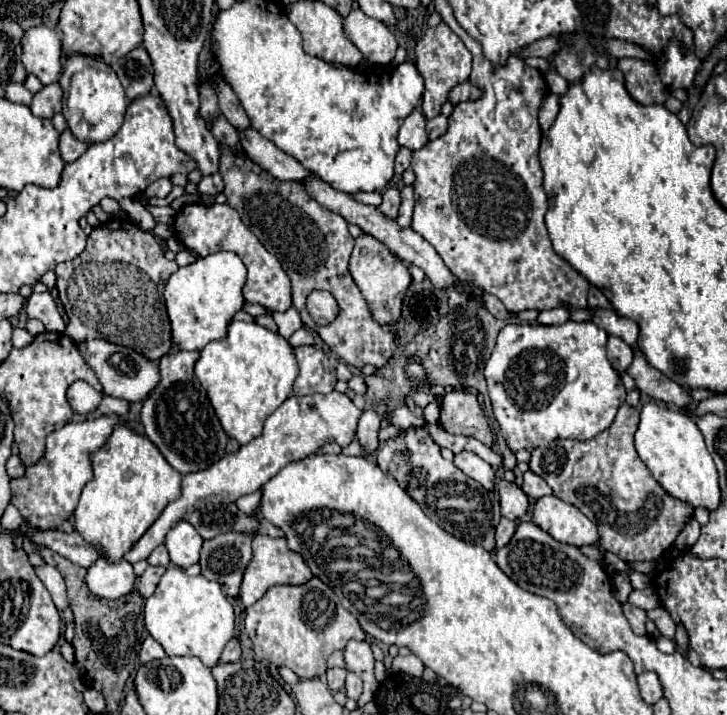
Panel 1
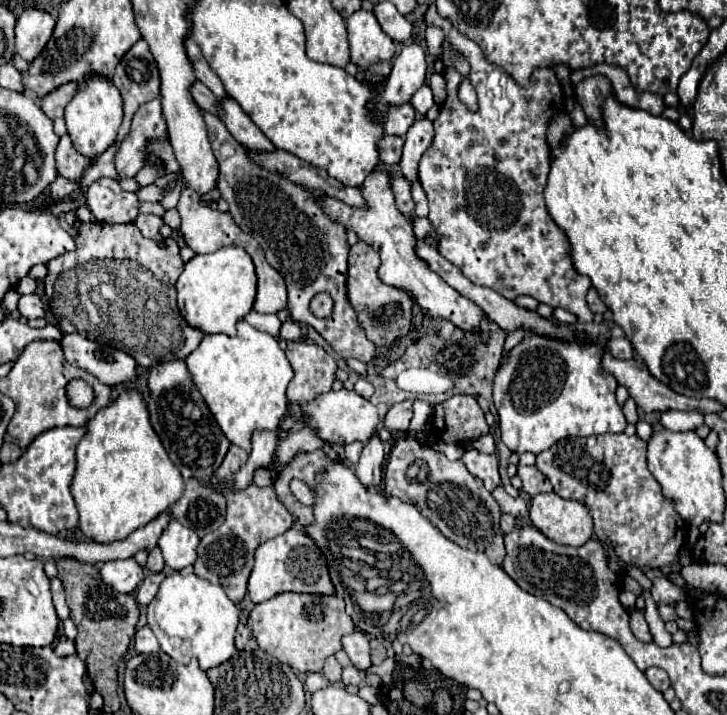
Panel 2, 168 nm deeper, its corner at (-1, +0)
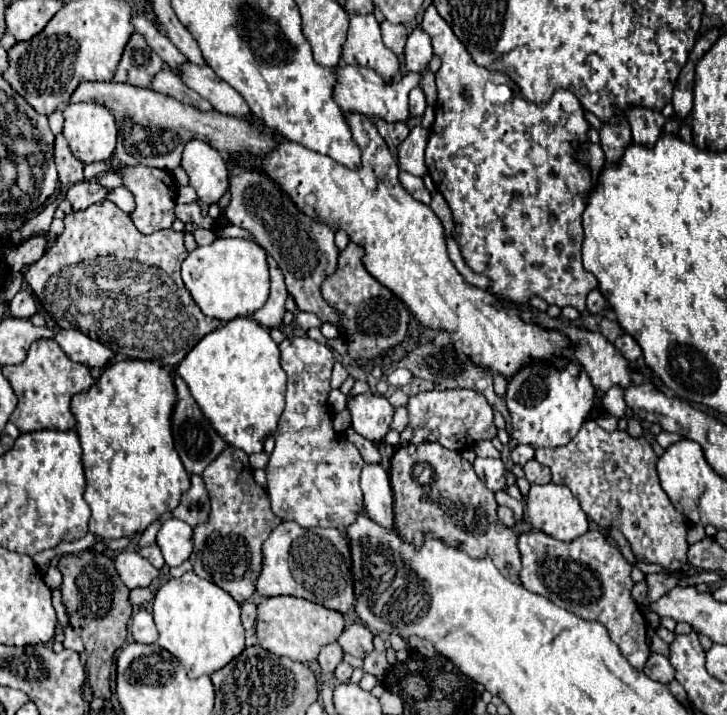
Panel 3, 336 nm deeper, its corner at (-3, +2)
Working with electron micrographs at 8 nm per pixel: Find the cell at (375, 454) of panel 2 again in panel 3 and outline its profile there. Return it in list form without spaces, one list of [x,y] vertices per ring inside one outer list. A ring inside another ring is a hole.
[[[381,464],[363,466],[361,490],[365,496],[367,516],[383,528],[393,528],[393,490],[389,484],[389,474]]]

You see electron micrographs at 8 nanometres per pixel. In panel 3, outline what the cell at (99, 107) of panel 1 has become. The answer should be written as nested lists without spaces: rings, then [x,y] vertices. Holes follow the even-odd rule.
[[[71,102],[63,110],[63,118],[65,118],[63,136],[69,142],[69,148],[77,160],[81,160],[83,164],[91,164],[91,162],[109,160],[113,156],[115,142],[117,142],[117,126],[115,126],[113,114],[105,106],[87,104],[87,102],[79,102],[79,104]]]

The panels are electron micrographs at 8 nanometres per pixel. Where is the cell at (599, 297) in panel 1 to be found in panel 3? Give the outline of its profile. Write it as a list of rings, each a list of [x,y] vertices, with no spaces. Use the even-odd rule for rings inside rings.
[[[599,288],[591,290],[589,296],[587,296],[587,310],[589,310],[591,314],[597,314],[597,312],[601,312],[603,308],[605,308],[605,298],[603,298],[603,294],[599,292]]]

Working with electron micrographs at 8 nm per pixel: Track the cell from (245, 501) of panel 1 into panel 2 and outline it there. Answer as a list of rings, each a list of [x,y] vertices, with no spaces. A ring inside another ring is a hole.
[[[259,469],[254,474],[253,482],[259,487],[266,487],[272,485],[276,478],[275,470]]]

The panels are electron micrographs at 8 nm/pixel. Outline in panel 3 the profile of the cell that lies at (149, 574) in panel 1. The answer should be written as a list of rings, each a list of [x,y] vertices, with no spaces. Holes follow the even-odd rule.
[[[133,588],[129,592],[129,602],[131,606],[141,606],[141,604],[149,604],[149,600],[153,598],[149,588]]]

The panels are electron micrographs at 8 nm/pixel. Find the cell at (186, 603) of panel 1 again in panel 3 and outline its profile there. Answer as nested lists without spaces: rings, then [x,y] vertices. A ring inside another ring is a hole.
[[[187,572],[181,578],[167,580],[155,594],[153,602],[153,616],[159,630],[157,644],[169,650],[187,670],[189,678],[199,678],[203,674],[213,674],[227,666],[233,658],[243,652],[243,624],[239,618],[239,604],[219,586],[199,578],[195,572]]]

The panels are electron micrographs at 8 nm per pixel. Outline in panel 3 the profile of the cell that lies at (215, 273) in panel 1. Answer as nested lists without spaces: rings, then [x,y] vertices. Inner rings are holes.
[[[217,238],[213,244],[197,246],[181,264],[181,276],[201,312],[221,322],[251,316],[269,296],[267,252],[249,238]]]

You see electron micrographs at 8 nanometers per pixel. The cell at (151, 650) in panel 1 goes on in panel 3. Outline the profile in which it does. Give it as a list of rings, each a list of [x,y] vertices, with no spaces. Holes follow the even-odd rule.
[[[141,608],[133,620],[131,620],[131,636],[135,638],[135,642],[141,642],[141,644],[153,644],[157,642],[159,634],[157,634],[157,628],[155,628],[155,622],[153,622],[153,614],[145,608]]]

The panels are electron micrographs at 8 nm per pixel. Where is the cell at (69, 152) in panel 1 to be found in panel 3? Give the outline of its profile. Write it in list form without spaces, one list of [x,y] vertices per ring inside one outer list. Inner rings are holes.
[[[63,134],[55,136],[55,166],[59,172],[61,184],[71,186],[71,184],[83,180],[83,162],[71,154]]]

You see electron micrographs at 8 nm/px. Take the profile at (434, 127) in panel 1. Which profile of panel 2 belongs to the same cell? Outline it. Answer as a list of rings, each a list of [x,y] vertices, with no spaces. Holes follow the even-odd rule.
[[[427,118],[417,120],[409,132],[405,134],[405,146],[403,146],[403,156],[401,156],[401,172],[409,180],[417,180],[417,160],[421,154],[431,146],[431,140],[435,136],[433,122]]]

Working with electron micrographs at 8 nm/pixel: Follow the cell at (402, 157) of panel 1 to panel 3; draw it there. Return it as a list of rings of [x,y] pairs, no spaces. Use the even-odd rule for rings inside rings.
[[[375,122],[375,126],[393,152],[409,136],[409,126],[405,122]]]

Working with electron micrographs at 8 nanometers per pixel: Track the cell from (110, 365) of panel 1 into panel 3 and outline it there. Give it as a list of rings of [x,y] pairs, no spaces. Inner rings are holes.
[[[59,330],[55,334],[55,342],[73,362],[89,364],[91,368],[103,368],[113,358],[113,352],[107,346],[91,340],[79,330]]]

